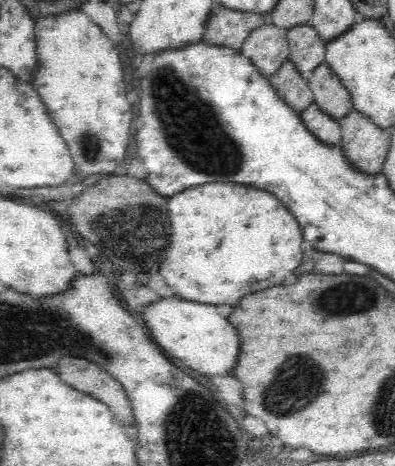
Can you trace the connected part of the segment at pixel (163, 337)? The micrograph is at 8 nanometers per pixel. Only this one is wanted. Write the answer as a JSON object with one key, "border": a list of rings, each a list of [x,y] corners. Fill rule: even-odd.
{"border":[[[171,296],[151,300],[142,308],[147,334],[164,353],[185,361],[187,367],[201,375],[229,375],[235,353],[239,353],[239,339],[233,325],[221,317],[216,305]]]}

